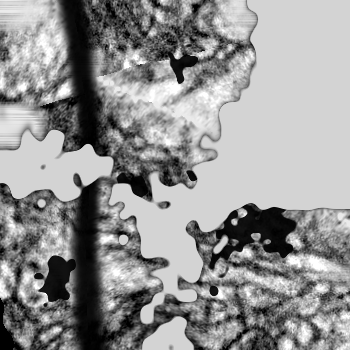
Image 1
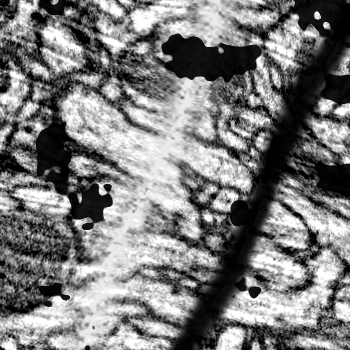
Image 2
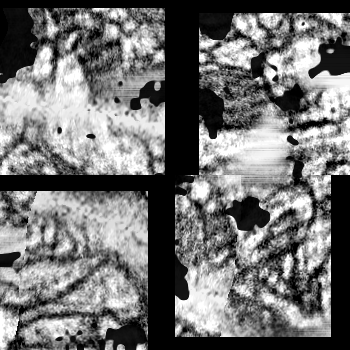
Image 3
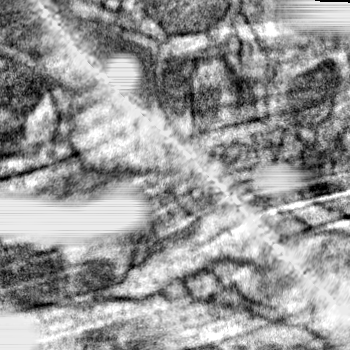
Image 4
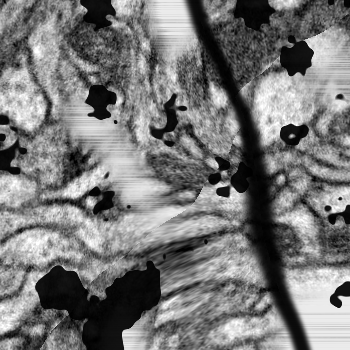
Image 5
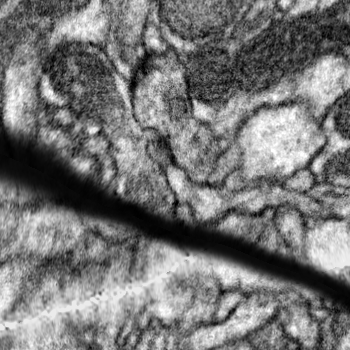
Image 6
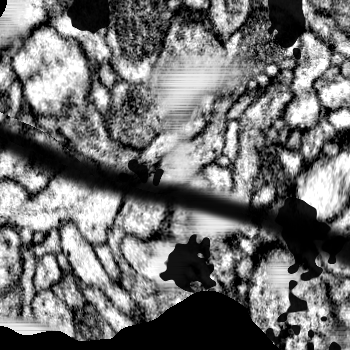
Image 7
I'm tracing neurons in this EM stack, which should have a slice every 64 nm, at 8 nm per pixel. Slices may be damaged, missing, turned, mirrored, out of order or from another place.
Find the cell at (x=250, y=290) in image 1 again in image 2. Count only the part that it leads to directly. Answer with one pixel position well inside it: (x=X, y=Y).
(x=127, y=340)

